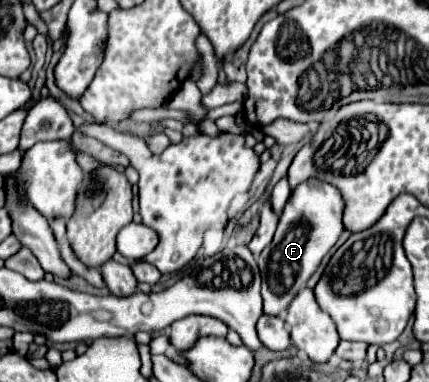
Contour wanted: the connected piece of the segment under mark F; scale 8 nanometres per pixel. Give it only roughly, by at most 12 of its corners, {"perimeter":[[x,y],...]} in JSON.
{"perimeter":[[292,190],[260,252],[266,314],[284,314],[344,232],[344,198]]}

